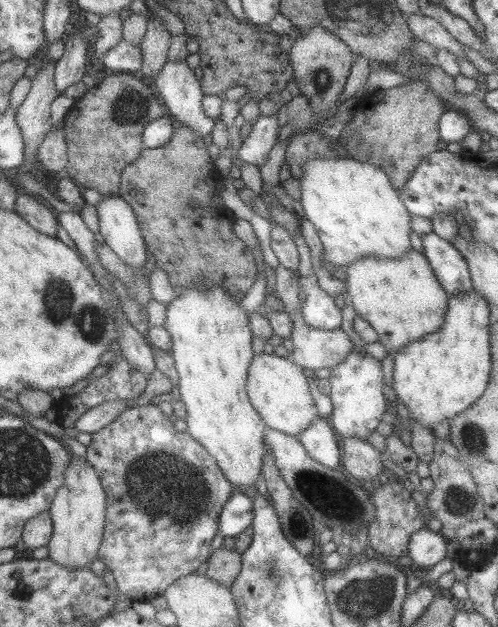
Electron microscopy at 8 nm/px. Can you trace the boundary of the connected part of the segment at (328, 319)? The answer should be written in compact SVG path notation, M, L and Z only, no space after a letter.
M315 275L299 276L298 283L307 294L299 310L305 324L317 330L338 329L341 324L340 308L333 301L334 297L327 295L317 285Z

